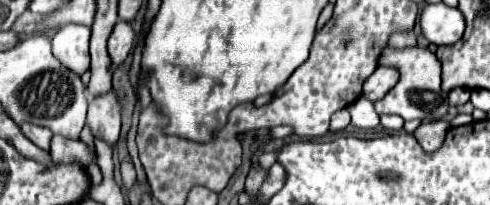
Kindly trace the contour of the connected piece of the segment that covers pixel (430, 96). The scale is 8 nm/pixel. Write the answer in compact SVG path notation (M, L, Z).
M411 47L403 51L385 49L383 55L379 57L379 63L393 65L401 71L399 83L383 99L375 101L375 111L379 115L395 113L395 115L401 115L405 121L443 119L447 115L449 101L447 101L447 95L441 93L441 63L429 49L421 49L421 47Z

